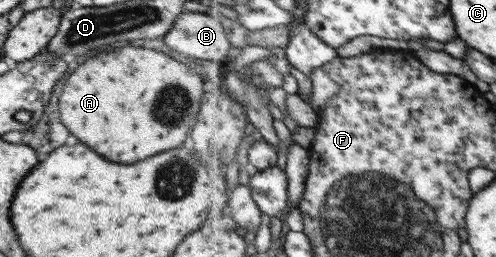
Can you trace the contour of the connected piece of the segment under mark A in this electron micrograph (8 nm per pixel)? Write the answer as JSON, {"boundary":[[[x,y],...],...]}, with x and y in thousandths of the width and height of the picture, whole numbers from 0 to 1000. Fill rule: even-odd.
{"boundary":[[[250,179],[177,226],[133,304],[117,374],[117,459],[145,529],[206,615],[270,638],[371,553],[395,475],[407,366],[395,265],[383,272],[315,195]],[[315,405],[319,467],[310,475]]]}

